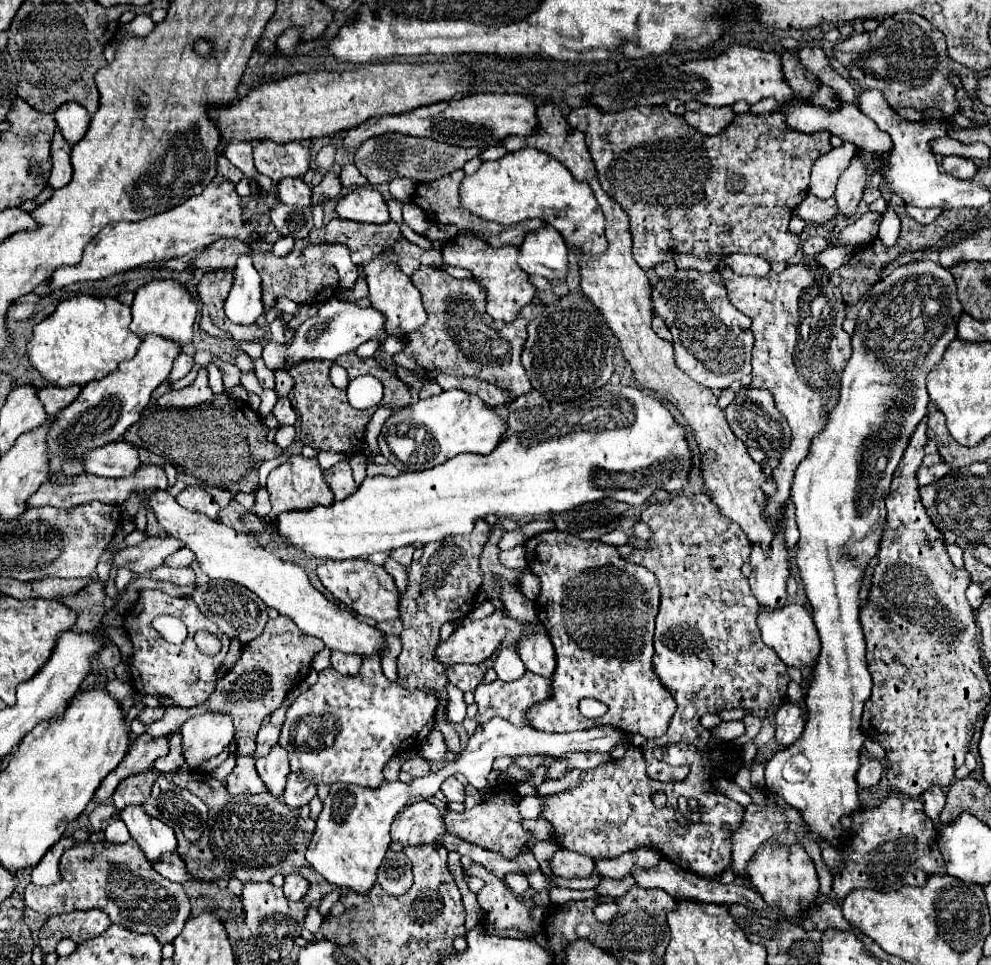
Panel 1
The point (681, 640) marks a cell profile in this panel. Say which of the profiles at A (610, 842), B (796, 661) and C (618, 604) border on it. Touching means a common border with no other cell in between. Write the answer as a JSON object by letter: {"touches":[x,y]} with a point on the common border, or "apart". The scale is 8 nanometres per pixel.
{"A":{"touches":[704,744]},"B":{"touches":[765,643]},"C":{"touches":[653,643]}}

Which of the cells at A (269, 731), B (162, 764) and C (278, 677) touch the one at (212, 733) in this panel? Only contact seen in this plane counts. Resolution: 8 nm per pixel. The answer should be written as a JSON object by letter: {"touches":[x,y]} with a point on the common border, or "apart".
{"A":"apart","B":{"touches":[181,748]},"C":{"touches":[215,712]}}

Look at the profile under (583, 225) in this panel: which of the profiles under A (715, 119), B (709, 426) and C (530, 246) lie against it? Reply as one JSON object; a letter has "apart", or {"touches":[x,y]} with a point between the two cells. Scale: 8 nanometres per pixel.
{"A":"apart","B":{"touches":[605,238]},"C":{"touches":[559,234]}}

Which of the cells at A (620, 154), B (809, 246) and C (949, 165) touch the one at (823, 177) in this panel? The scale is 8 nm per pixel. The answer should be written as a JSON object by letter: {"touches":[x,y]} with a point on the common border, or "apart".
{"A":{"touches":[811,169]},"B":"apart","C":"apart"}

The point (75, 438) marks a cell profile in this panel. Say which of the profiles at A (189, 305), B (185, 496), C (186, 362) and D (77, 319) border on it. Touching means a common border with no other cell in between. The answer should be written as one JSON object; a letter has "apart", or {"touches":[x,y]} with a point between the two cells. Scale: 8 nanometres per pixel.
{"A":{"touches":[163,337]},"B":"apart","C":{"touches":[172,366]},"D":{"touches":[117,367]}}

